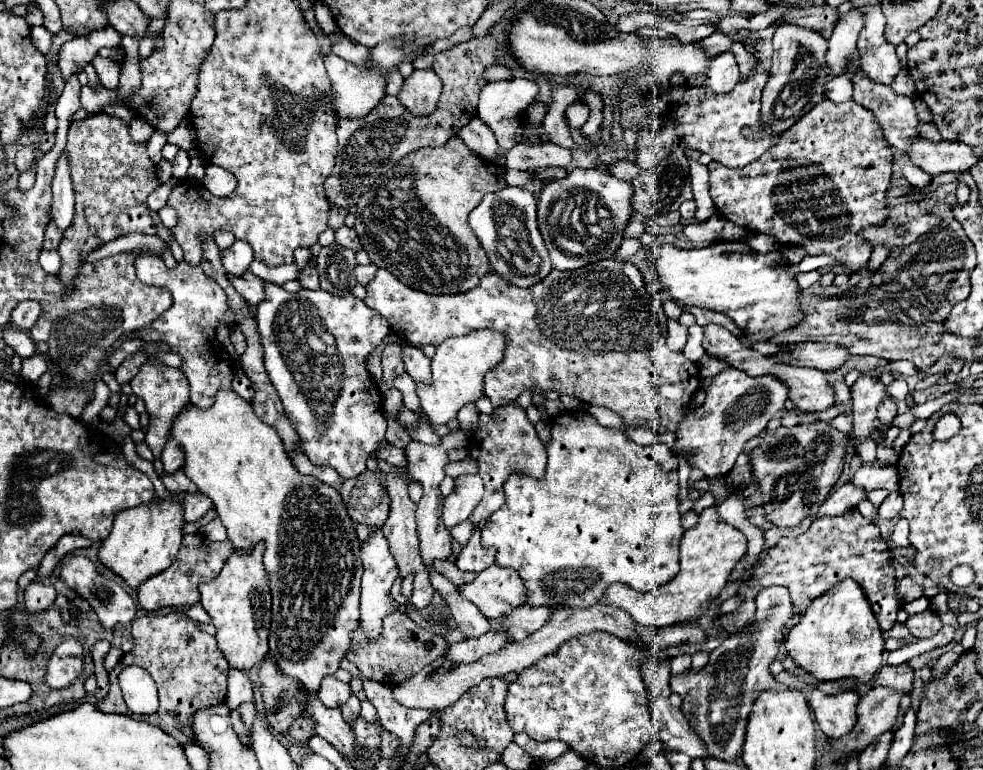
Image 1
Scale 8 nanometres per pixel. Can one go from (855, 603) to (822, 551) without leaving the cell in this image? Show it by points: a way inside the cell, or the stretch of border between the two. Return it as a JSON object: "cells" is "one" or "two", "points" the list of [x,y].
{"cells":"two","points":[[809,604],[841,580],[845,578],[856,580],[865,591],[866,599],[869,600],[869,604],[877,617],[882,631]]}

